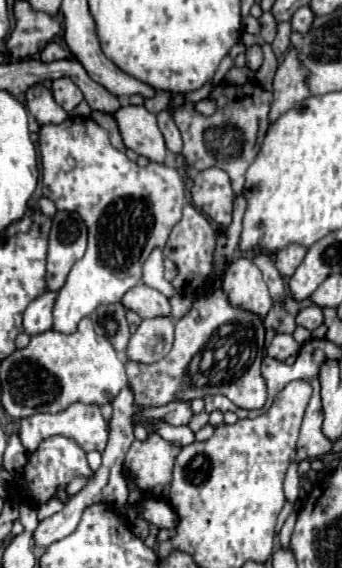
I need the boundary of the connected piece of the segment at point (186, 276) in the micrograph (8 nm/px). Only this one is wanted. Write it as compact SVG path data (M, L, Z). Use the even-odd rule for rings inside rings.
M195 205L183 207L183 217L173 227L163 255L179 269L173 287L177 293L193 295L193 305L191 311L175 323L175 343L161 361L145 365L127 359L125 371L129 387L133 387L137 395L137 407L161 407L173 399L191 401L217 393L227 395L241 409L263 409L267 401L267 381L261 373L261 361L265 357L263 319L243 307L231 305L223 287L211 285L217 275L217 235L217 229ZM195 357L201 357L201 361L195 363Z

